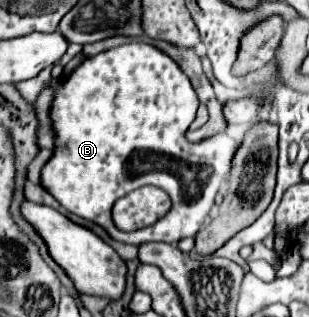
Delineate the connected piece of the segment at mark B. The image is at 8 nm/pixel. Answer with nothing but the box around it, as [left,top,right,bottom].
[41,42,239,244]

